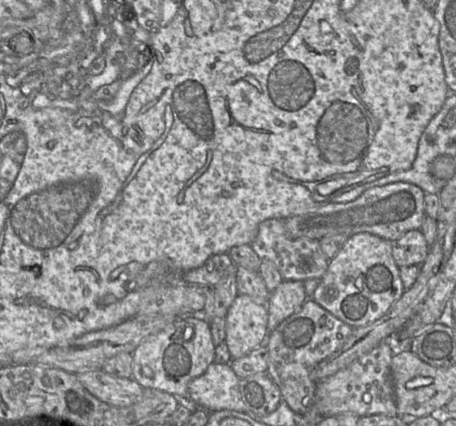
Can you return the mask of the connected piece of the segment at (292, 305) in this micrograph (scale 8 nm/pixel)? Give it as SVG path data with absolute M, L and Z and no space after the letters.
M283 280L270 292L267 301L268 334L286 318L298 312L307 299L303 281Z

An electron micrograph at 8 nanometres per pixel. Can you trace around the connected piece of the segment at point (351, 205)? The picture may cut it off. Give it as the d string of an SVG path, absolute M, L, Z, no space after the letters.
M407 182L376 186L364 191L351 202L336 203L331 201L306 214L288 217L284 219L284 226L293 239L320 240L329 235L352 236L365 232L394 242L407 231L421 227L426 215L424 194L421 188Z

